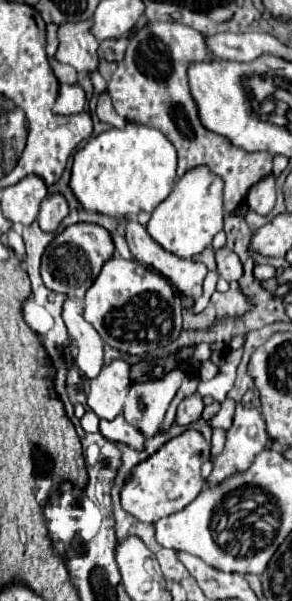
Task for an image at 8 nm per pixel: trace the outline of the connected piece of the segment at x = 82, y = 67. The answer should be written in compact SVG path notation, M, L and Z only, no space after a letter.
M82 20L82 22L64 22L58 26L58 50L56 50L56 60L62 64L74 66L78 72L90 74L92 70L98 68L98 40L90 34L92 20Z

